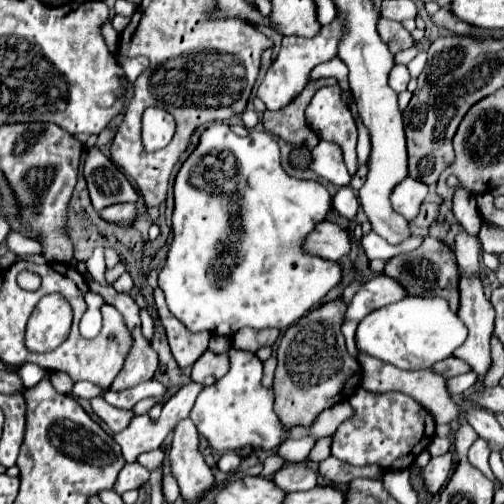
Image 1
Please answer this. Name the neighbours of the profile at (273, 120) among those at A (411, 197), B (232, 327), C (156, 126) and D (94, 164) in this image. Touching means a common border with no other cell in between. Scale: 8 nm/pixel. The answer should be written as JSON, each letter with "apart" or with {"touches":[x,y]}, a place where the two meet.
{"A":"apart","B":{"touches":[270,132]},"C":"apart","D":"apart"}

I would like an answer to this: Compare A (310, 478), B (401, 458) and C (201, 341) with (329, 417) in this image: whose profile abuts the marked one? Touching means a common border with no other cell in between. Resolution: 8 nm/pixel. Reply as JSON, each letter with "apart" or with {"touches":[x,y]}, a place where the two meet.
{"A":"apart","B":{"touches":[347,418]},"C":"apart"}

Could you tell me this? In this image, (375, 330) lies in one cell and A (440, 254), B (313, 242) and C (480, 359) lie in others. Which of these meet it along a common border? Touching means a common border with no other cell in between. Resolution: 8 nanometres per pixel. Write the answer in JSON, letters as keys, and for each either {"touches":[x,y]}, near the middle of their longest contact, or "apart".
{"A":{"touches":[438,296]},"B":"apart","C":{"touches":[467,331]}}

